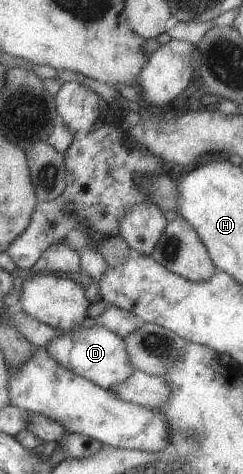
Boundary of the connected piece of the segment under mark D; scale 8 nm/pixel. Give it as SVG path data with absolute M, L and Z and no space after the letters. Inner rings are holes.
M97 324L85 328L79 327L74 331L63 331L55 340L51 340L44 349L59 366L105 390L111 390L111 386L127 382L136 371L133 364L129 362L123 338L119 338L117 334L113 334L107 328Z

